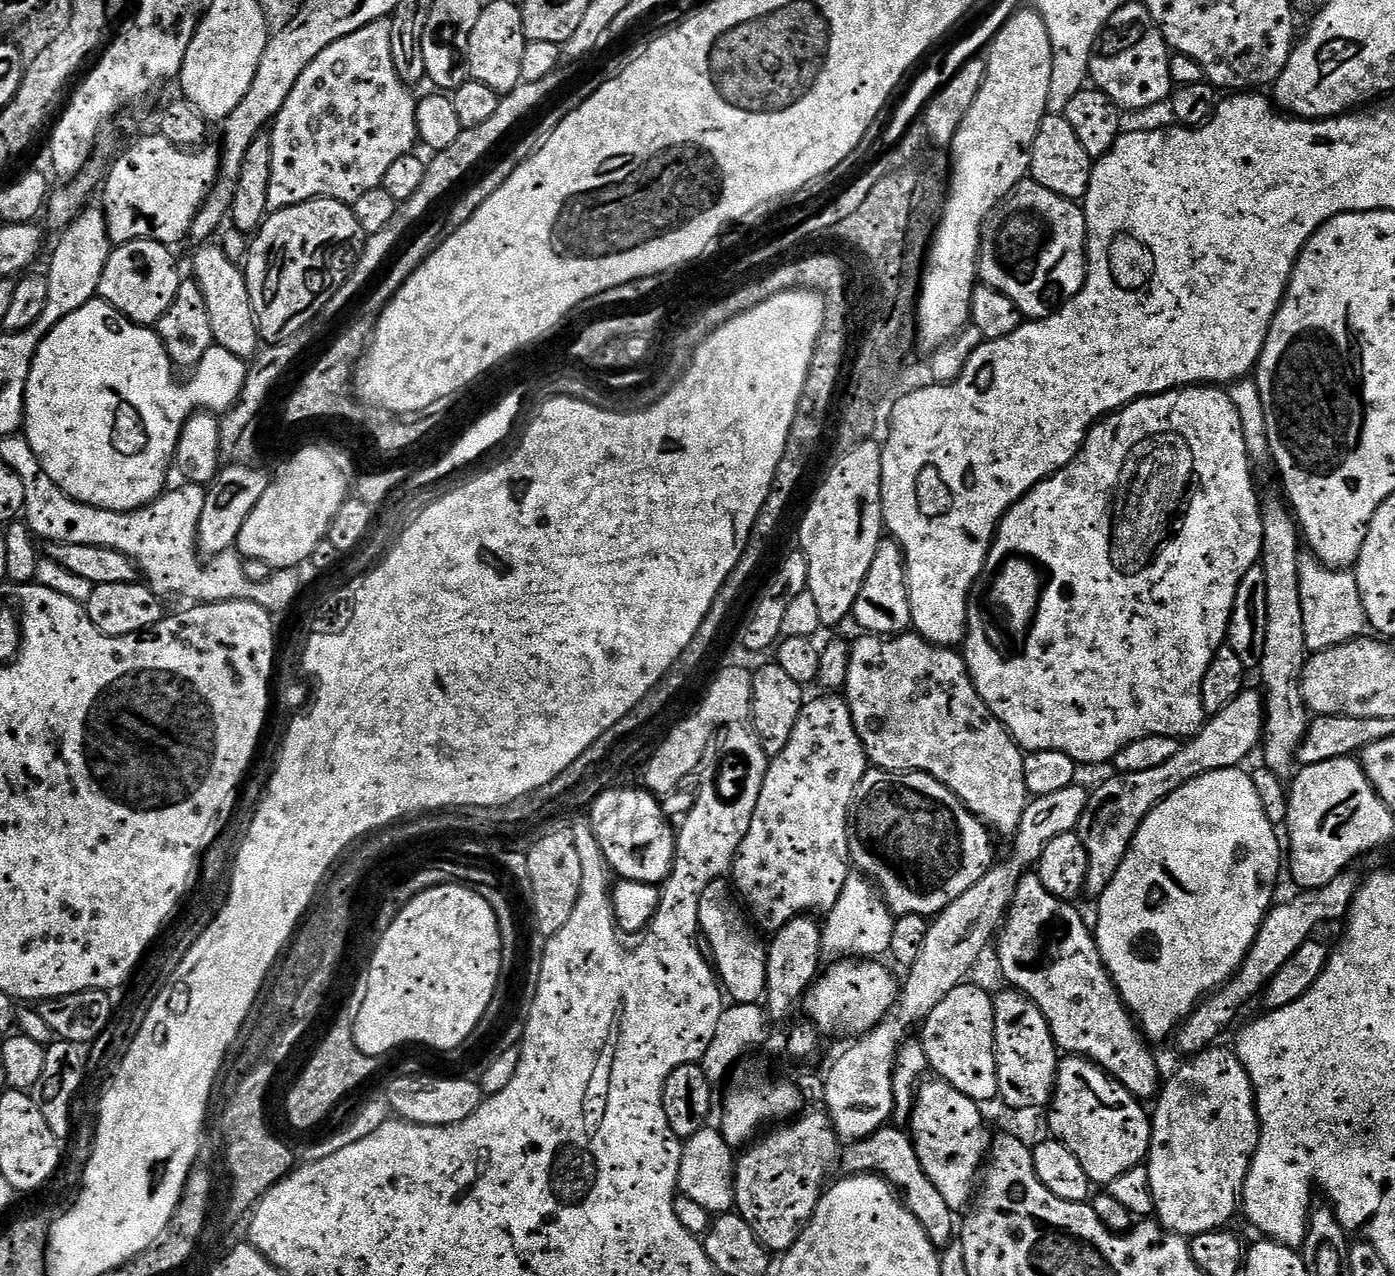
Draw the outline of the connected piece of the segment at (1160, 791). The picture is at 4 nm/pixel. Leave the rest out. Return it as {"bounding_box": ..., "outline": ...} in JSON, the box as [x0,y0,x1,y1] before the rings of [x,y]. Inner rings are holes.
{"bounding_box":[1082,690,1264,898],"outline":[[[1245,690],[1218,715],[1211,717],[1195,736],[1181,743],[1178,754],[1174,754],[1174,758],[1169,758],[1163,766],[1153,766],[1151,770],[1112,774],[1097,792],[1093,791],[1088,797],[1086,827],[1082,832],[1088,851],[1084,892],[1092,895],[1092,898],[1098,898],[1104,893],[1106,886],[1114,882],[1114,874],[1118,874],[1118,866],[1122,866],[1132,845],[1132,839],[1138,834],[1150,810],[1154,810],[1167,796],[1174,794],[1174,790],[1186,786],[1186,782],[1202,774],[1243,765],[1243,760],[1255,748],[1257,751],[1261,747],[1263,735],[1264,702],[1261,693]]]}

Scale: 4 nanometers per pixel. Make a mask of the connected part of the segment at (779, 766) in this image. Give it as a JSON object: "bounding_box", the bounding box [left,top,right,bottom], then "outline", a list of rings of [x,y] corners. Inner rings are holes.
{"bounding_box":[730,694,870,934],"outline":[[[836,694],[820,695],[824,696],[818,697],[817,700],[809,699],[807,703],[805,703],[804,709],[800,712],[798,722],[794,726],[794,734],[790,734],[790,742],[782,750],[782,754],[778,754],[769,759],[768,769],[764,775],[764,781],[762,782],[762,790],[752,805],[750,830],[746,834],[744,841],[740,843],[740,848],[736,851],[736,859],[733,860],[730,869],[731,883],[734,885],[739,899],[746,905],[751,919],[755,921],[761,929],[769,928],[769,933],[772,934],[777,932],[782,926],[786,926],[786,922],[790,922],[796,916],[820,914],[816,912],[821,912],[821,914],[831,912],[832,908],[835,907],[838,902],[850,875],[850,853],[848,850],[850,813],[856,798],[858,786],[862,782],[864,775],[870,771],[870,761],[868,755],[864,753],[864,744],[860,740],[858,730],[854,726],[854,718],[852,717],[852,712],[848,709],[847,699],[841,698]]]}

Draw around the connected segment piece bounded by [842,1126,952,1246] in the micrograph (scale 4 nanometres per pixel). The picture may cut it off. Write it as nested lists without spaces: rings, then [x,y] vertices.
[[[885,1126],[877,1130],[872,1136],[857,1140],[847,1149],[842,1160],[843,1171],[848,1174],[879,1174],[891,1182],[897,1189],[904,1188],[908,1209],[920,1220],[920,1225],[933,1244],[943,1246],[952,1236],[952,1212],[949,1201],[930,1182],[924,1173],[924,1166],[920,1162],[920,1155],[916,1153],[913,1137],[900,1128]]]

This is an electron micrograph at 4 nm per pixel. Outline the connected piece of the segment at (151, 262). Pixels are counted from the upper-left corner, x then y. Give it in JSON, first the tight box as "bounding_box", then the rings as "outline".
{"bounding_box":[99,240,182,326],"outline":[[[135,240],[113,247],[100,279],[99,299],[105,300],[134,324],[155,326],[166,314],[182,282],[176,256],[167,244],[153,240]]]}

